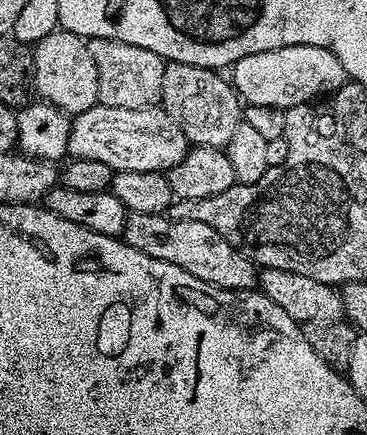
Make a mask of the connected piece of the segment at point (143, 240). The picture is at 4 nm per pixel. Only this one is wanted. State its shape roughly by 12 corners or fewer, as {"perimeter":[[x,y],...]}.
{"perimeter":[[129,213],[121,239],[228,290],[259,269],[195,220]]}

